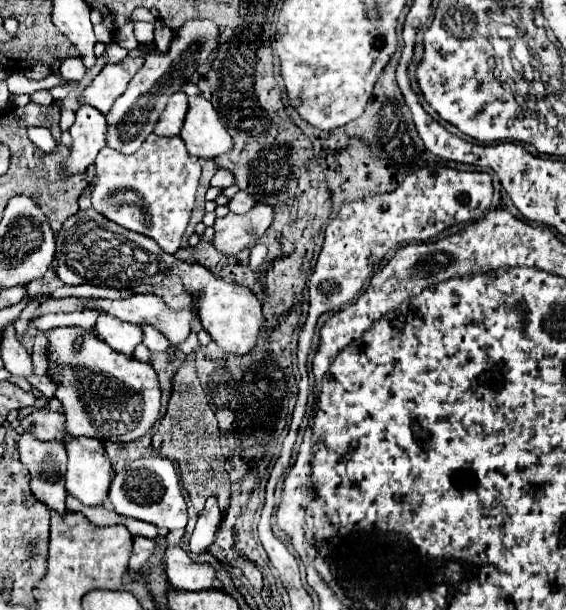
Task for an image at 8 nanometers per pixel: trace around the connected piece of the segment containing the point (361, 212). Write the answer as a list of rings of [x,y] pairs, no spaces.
[[[444,165],[424,167],[412,175],[408,175],[392,193],[370,195],[352,203],[342,205],[336,217],[328,223],[324,231],[324,245],[318,255],[314,273],[308,281],[308,317],[298,337],[298,397],[294,407],[294,417],[290,421],[290,433],[286,435],[282,453],[278,461],[290,461],[292,445],[296,441],[298,425],[306,413],[306,397],[308,397],[308,373],[306,373],[306,355],[310,351],[312,333],[316,321],[322,313],[332,309],[342,309],[352,303],[354,297],[366,287],[368,279],[378,269],[380,261],[386,253],[412,243],[412,241],[428,241],[454,225],[468,225],[486,215],[492,203],[492,181],[488,173],[478,171],[458,171]]]

